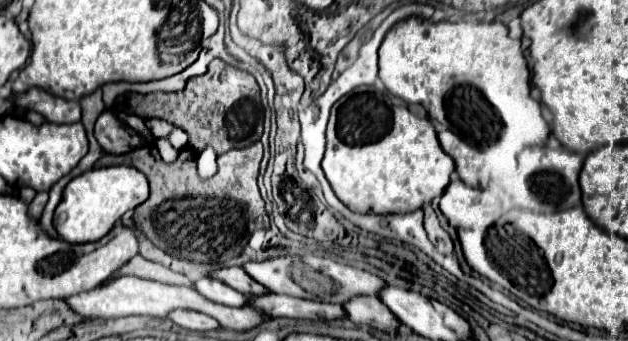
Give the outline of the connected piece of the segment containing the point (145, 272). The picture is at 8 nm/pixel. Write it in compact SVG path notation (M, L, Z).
M143 256L133 258L133 262L125 264L125 268L121 268L119 274L115 274L113 278L121 276L121 274L133 274L133 276L141 276L141 278L147 278L147 280L157 280L157 282L163 282L163 284L169 282L173 286L193 288L193 282L187 276L183 276L179 272L173 272L173 270L169 270L169 268L157 264L157 262L149 262Z

